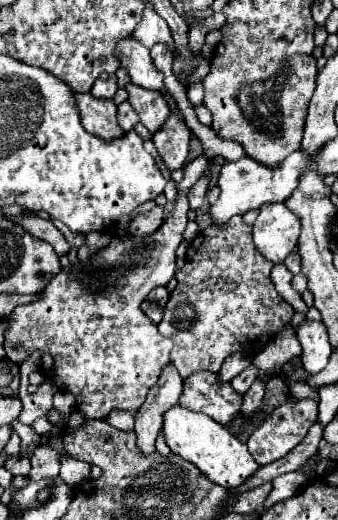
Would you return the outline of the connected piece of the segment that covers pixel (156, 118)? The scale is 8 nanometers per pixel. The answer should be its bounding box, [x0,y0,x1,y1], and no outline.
[125,82,171,134]

